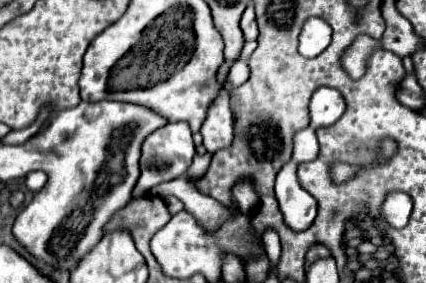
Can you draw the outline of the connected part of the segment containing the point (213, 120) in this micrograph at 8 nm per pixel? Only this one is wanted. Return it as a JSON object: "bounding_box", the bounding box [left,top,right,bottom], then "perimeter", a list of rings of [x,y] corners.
{"bounding_box":[202,94,234,154],"perimeter":[[[222,94],[214,100],[214,106],[208,110],[206,122],[202,124],[202,136],[204,136],[204,146],[210,154],[230,148],[234,140],[234,120],[230,114],[230,104],[228,104],[228,94]]]}

